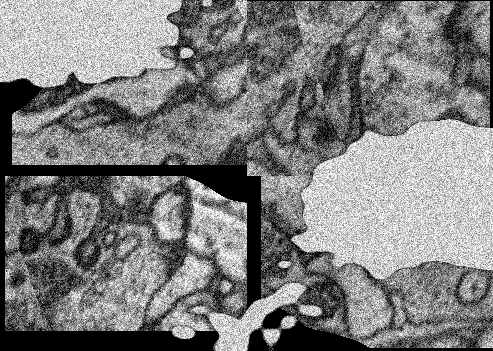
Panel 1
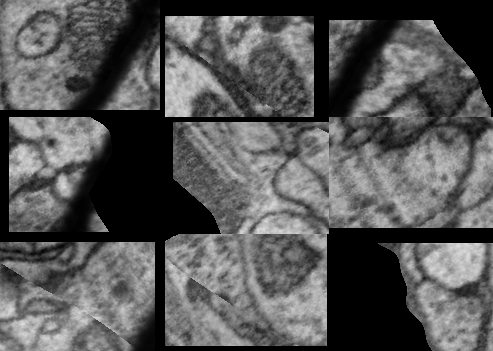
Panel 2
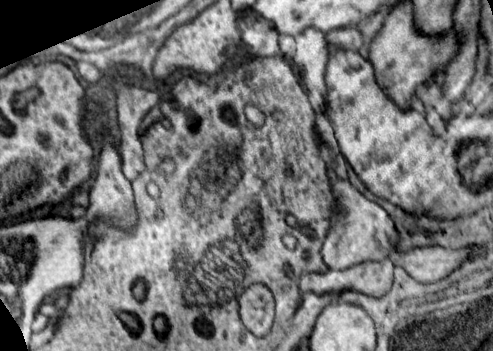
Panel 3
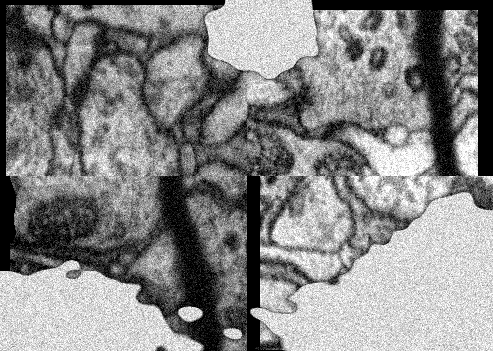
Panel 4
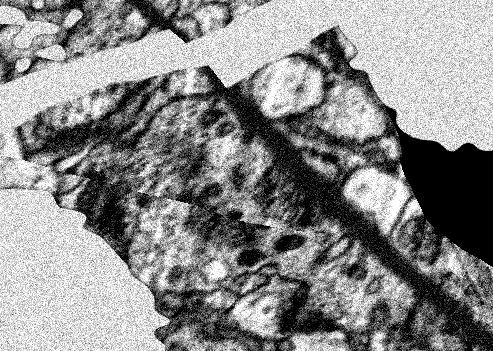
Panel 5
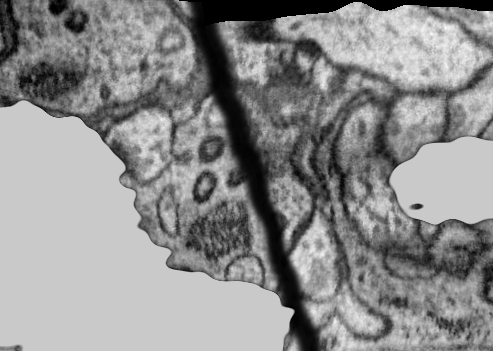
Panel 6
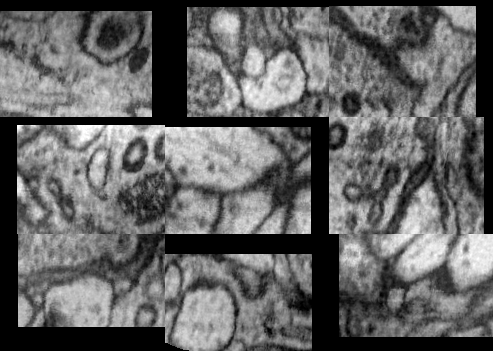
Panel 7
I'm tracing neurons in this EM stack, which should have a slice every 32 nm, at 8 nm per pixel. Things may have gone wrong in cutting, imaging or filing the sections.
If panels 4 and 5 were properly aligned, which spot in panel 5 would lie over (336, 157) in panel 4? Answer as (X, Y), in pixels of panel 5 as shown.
(412, 247)

